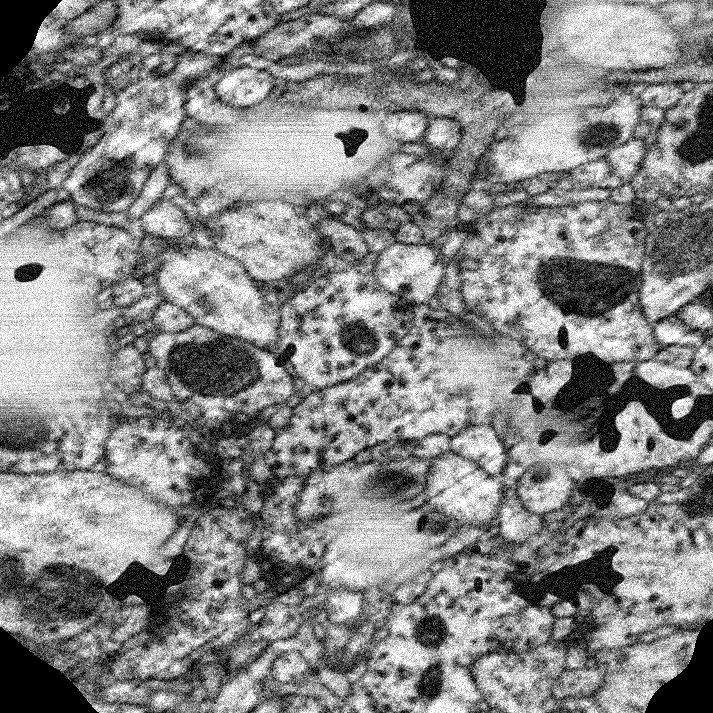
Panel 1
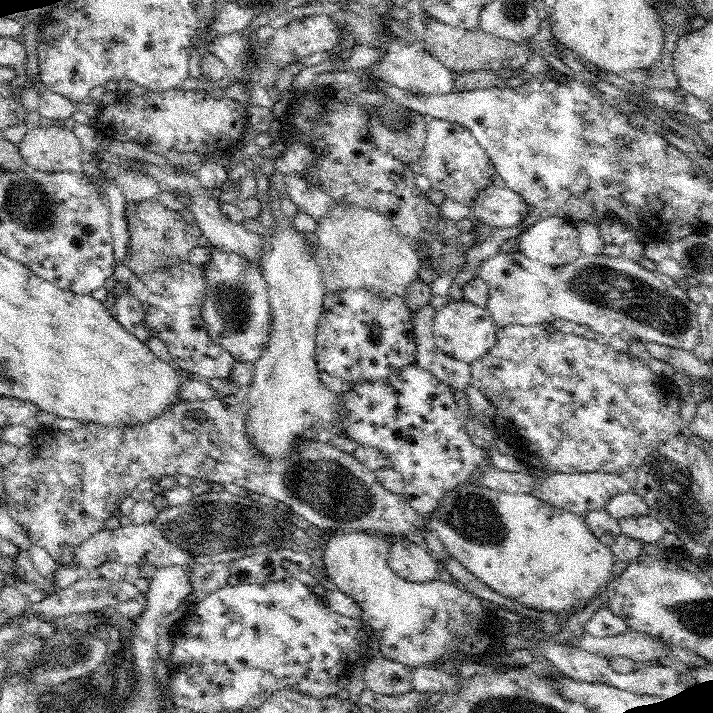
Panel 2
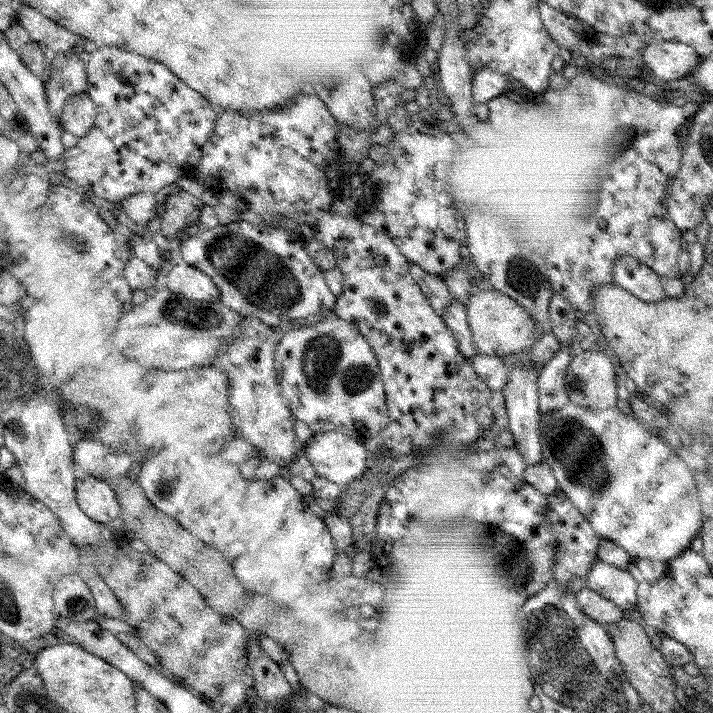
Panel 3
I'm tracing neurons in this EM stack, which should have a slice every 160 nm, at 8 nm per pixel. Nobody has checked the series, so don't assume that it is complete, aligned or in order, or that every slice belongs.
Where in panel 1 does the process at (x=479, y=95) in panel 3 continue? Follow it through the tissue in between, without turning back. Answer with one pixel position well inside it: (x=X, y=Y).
(x=290, y=666)

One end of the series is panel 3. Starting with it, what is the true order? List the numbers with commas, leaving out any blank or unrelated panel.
3, 1, 2

